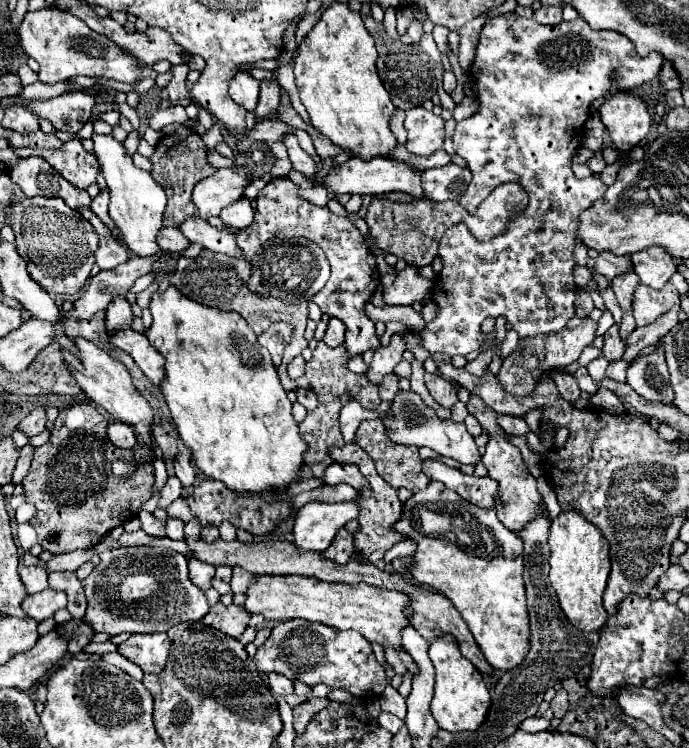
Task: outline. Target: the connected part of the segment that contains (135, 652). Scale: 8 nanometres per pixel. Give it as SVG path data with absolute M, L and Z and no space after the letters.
M132 634L118 652L142 668L144 674L158 674L168 658L170 638L166 634Z

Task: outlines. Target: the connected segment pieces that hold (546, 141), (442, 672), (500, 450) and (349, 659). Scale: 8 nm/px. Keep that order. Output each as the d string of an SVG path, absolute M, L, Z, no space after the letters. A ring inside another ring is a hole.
M506 12L506 14L500 14L500 16L494 16L490 18L484 28L482 28L482 34L480 34L480 42L478 42L478 52L476 52L476 58L472 62L472 68L470 68L470 76L472 80L476 82L476 92L478 92L478 102L480 102L480 108L476 114L472 114L470 118L462 120L456 124L456 130L454 130L454 150L458 156L462 156L466 162L468 162L468 168L472 172L472 182L468 184L468 190L464 192L464 196L460 198L460 204L468 210L468 212L476 212L476 208L480 206L480 202L502 182L520 182L524 186L524 190L528 192L528 208L524 214L518 214L512 218L506 234L502 236L496 236L494 240L488 240L488 242L478 242L466 228L466 224L456 224L452 228L448 228L448 232L442 236L440 240L440 258L444 262L442 270L440 270L440 278L436 280L434 288L432 288L432 298L434 302L438 302L440 310L438 310L438 316L436 320L432 320L422 332L422 346L430 352L446 352L450 356L456 356L456 354L470 354L472 350L478 350L478 346L482 344L480 340L480 324L484 318L492 316L492 318L498 318L498 316L504 316L506 322L512 324L512 328L518 332L520 338L524 336L536 336L536 334L552 334L552 332L558 332L566 326L566 322L574 316L574 298L576 298L576 286L574 286L574 280L572 280L572 270L574 270L574 256L572 256L572 250L574 250L574 240L576 240L576 228L578 228L578 216L588 208L588 204L592 204L594 200L598 200L600 196L604 196L606 192L606 184L602 180L596 180L596 178L584 178L584 180L578 180L570 168L570 158L576 154L578 146L582 144L582 126L584 122L588 120L588 110L590 110L590 104L596 100L596 98L602 98L606 96L606 92L612 92L616 88L620 90L632 90L652 78L658 76L660 72L660 66L662 66L664 60L660 60L660 56L638 56L638 52L634 50L632 42L626 40L626 36L620 36L618 32L608 32L608 30L592 30L588 26L588 22L578 16L576 20L572 22L560 22L560 24L554 24L554 26L542 26L538 24L536 20L532 18L522 18L518 16L516 12ZM616 72L616 80L612 82L610 74Z
M444 634L436 638L428 648L430 660L436 668L436 686L434 686L434 700L432 700L432 716L440 724L440 728L448 732L462 732L462 730L476 730L488 712L490 692L484 684L482 674L476 666L466 660L456 644L452 634Z
M470 396L466 408L480 422L482 430L488 434L488 444L486 444L482 462L488 468L488 476L498 480L498 484L500 484L500 502L502 504L498 504L498 510L496 510L498 518L506 524L506 528L510 528L512 532L518 532L526 522L530 522L530 520L534 520L534 516L538 516L538 504L540 504L542 496L536 490L536 478L528 472L526 464L522 462L520 450L510 442L506 432L500 428L498 414L492 408L488 408L488 404L484 404L484 400L480 400L480 396Z
M286 620L272 628L270 638L258 648L254 664L260 672L276 672L308 686L326 684L358 698L378 698L386 688L384 668L374 658L370 642L356 630L336 630L320 622Z

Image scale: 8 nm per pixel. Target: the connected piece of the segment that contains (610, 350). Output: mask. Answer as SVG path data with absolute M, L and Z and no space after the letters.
M614 324L614 326L610 326L608 332L604 334L602 354L604 354L604 358L606 358L608 362L612 362L612 360L618 360L618 358L622 356L622 352L624 352L624 342L622 342L622 338L620 338L620 334L618 334L618 326Z

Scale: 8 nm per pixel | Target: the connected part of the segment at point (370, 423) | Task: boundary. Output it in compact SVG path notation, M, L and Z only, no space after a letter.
M364 420L358 426L358 430L356 430L356 444L370 454L370 458L376 464L378 474L390 486L394 486L394 488L408 488L410 492L418 492L418 490L424 490L428 486L430 478L426 474L422 474L422 470L420 470L418 448L392 444L392 440L388 440L388 436L384 436L384 424L380 424L380 420Z

